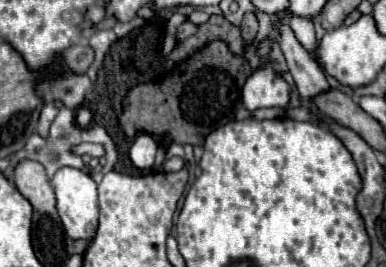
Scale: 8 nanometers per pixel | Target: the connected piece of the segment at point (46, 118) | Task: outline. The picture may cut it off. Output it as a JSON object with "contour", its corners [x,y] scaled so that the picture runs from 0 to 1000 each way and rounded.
{"contour":[[[117,386],[111,397],[111,419],[106,419],[106,442],[101,442],[101,472],[96,472],[96,494],[106,509],[122,509],[127,494],[127,472],[150,427],[150,408],[137,386]]]}

